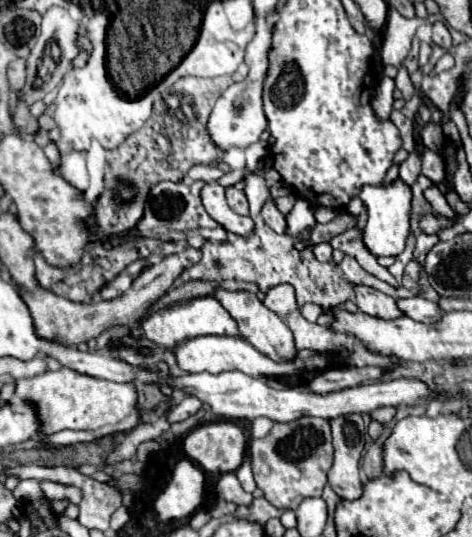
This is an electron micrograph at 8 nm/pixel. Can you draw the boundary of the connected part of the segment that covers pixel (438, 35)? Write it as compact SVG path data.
M436 21L434 25L434 35L432 35L432 43L440 45L440 47L450 47L452 45L452 37L448 33L448 27L442 21Z

